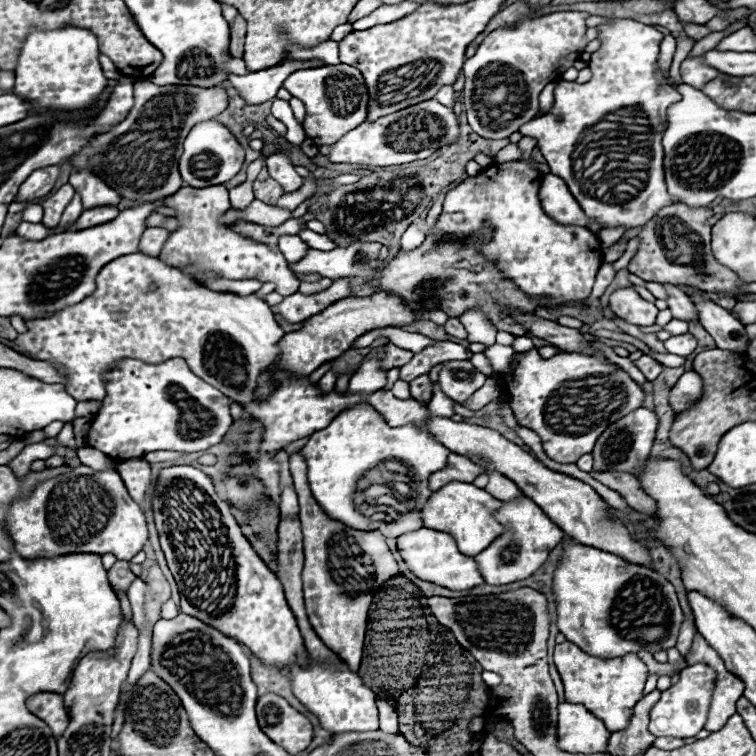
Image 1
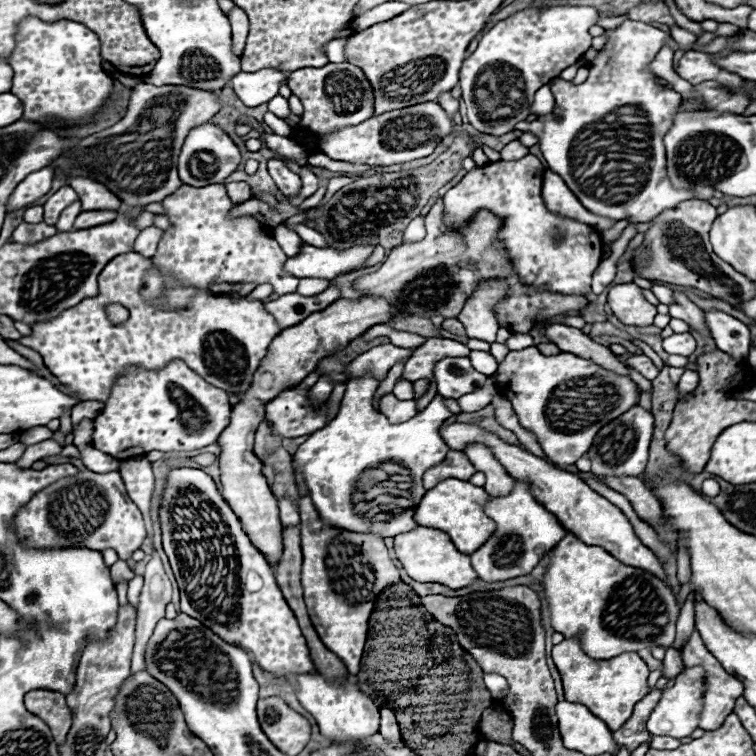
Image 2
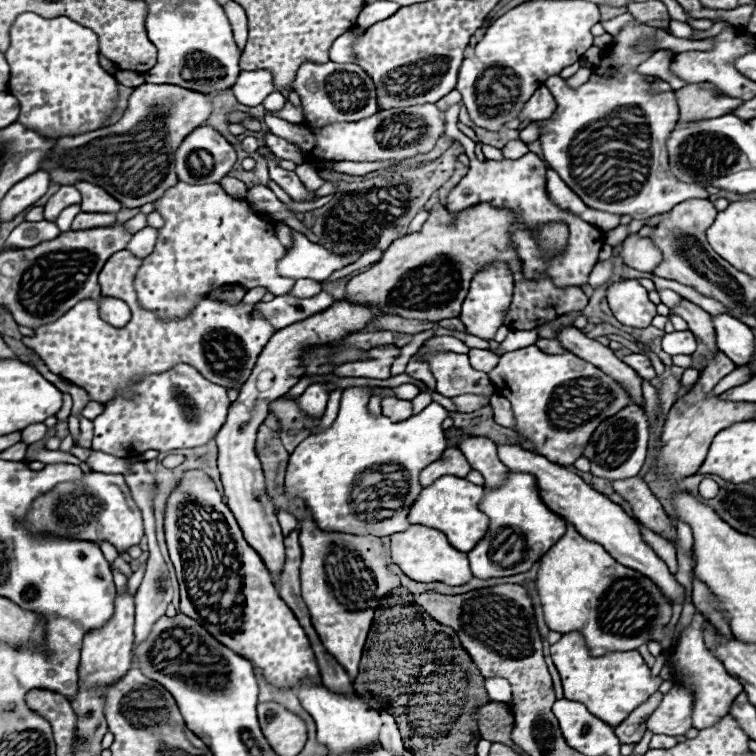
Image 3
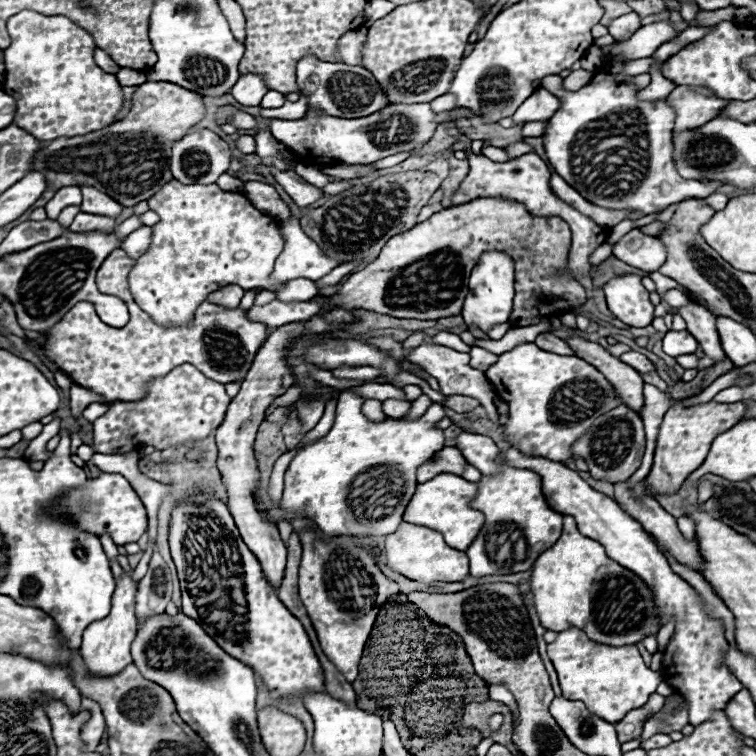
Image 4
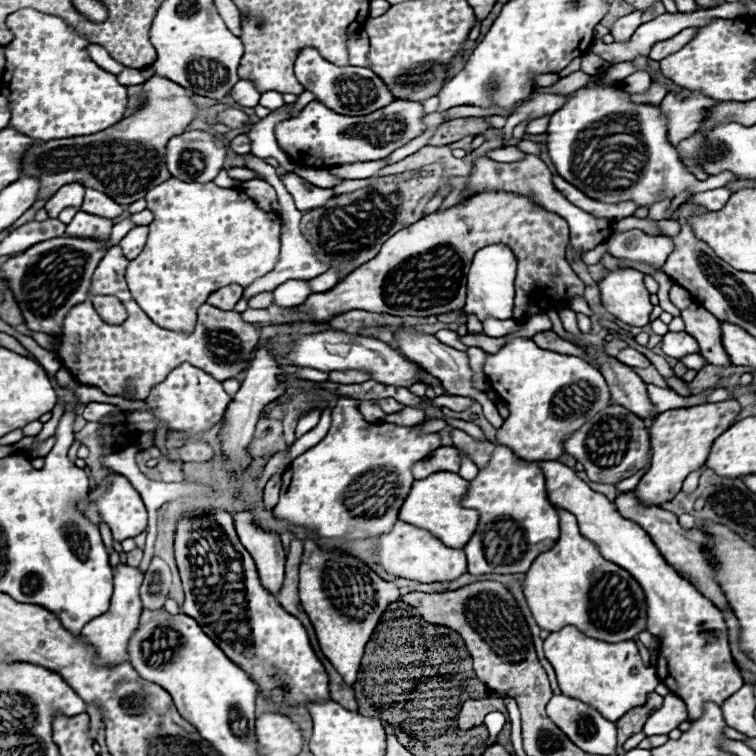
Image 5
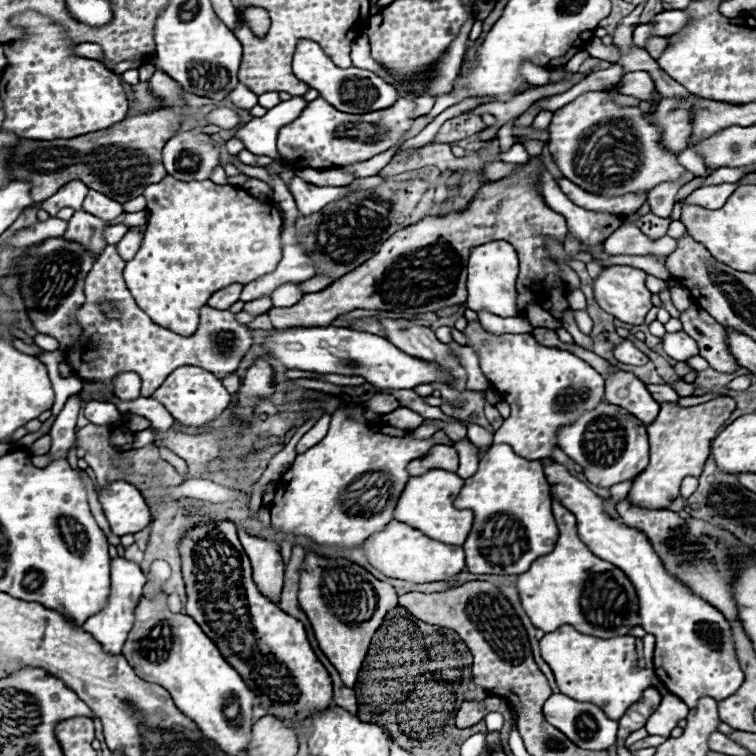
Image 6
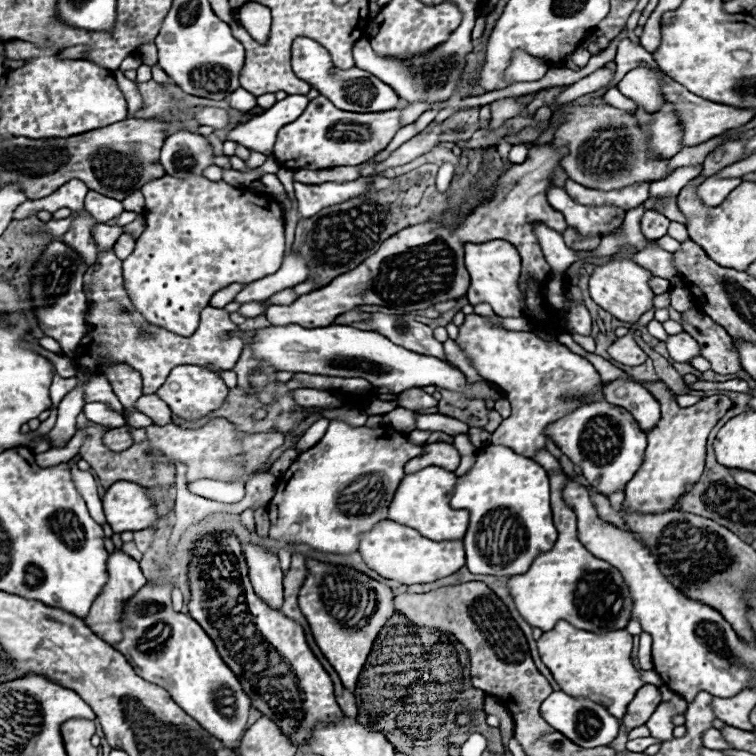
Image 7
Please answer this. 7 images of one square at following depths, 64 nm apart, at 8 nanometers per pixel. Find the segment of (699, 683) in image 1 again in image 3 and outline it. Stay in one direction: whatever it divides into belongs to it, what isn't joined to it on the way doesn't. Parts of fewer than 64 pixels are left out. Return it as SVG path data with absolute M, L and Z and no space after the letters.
M674 684L674 688L664 694L662 704L648 718L648 728L654 734L680 736L692 728L692 692L686 686Z

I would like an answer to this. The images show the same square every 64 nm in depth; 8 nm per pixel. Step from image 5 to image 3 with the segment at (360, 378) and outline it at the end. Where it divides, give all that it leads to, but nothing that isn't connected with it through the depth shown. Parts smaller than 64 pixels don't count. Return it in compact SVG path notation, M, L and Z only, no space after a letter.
M388 346L388 348L372 348L368 360L360 360L360 362L348 362L348 364L340 364L336 366L334 374L348 378L348 376L364 376L364 378L388 378L390 376L390 366L394 362L394 358L400 354L400 350L396 346Z

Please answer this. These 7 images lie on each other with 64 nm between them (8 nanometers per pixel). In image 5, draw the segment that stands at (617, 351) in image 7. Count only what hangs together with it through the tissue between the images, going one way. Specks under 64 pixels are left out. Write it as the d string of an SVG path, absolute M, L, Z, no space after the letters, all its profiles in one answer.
M626 346L624 350L620 350L620 352L616 354L616 358L618 358L622 364L628 364L628 366L632 366L632 368L646 368L646 366L650 366L650 360L648 360L644 354L640 354L638 350L630 348L630 346Z

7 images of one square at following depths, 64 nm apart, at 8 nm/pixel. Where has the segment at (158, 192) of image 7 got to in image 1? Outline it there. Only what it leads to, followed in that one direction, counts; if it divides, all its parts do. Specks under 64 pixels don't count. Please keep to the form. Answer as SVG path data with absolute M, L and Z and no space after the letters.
M220 184L216 188L184 186L176 194L168 196L164 204L176 210L174 218L180 222L180 228L176 232L170 232L168 240L162 246L162 252L158 254L158 258L164 260L164 264L172 264L172 268L180 268L184 272L186 268L194 268L196 276L192 278L200 284L204 284L204 276L220 276L226 280L254 278L260 282L274 282L276 292L282 296L290 296L298 290L300 280L288 268L288 262L278 248L270 248L268 244L260 244L252 238L240 236L238 232L232 230L232 226L220 222L224 212L230 210L228 190L224 186Z

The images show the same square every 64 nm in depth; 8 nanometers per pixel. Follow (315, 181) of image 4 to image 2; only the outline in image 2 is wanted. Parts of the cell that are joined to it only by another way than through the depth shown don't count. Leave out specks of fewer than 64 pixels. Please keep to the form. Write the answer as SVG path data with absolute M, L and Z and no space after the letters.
M304 166L299 173L302 182L304 182L304 186L302 186L302 190L300 190L300 194L298 196L294 196L294 198L288 198L288 202L290 204L300 204L304 198L308 198L308 196L312 196L314 192L316 192L316 188L318 188L318 178L316 175L312 173L308 166Z

